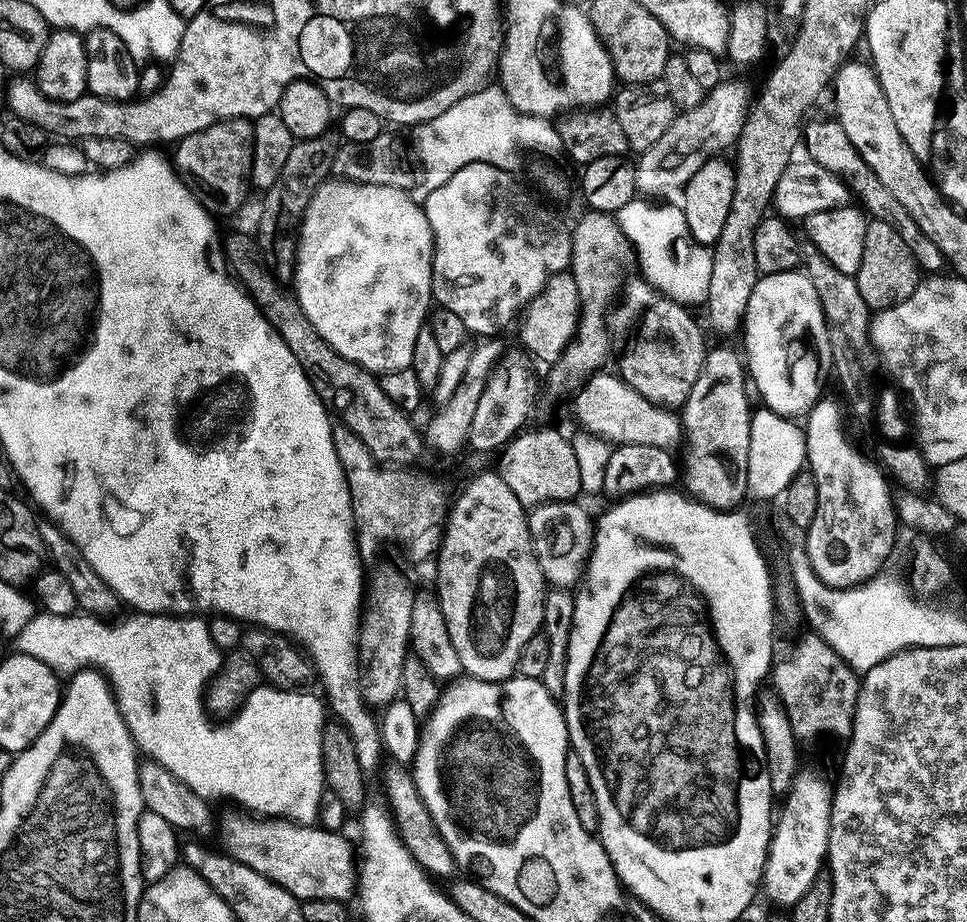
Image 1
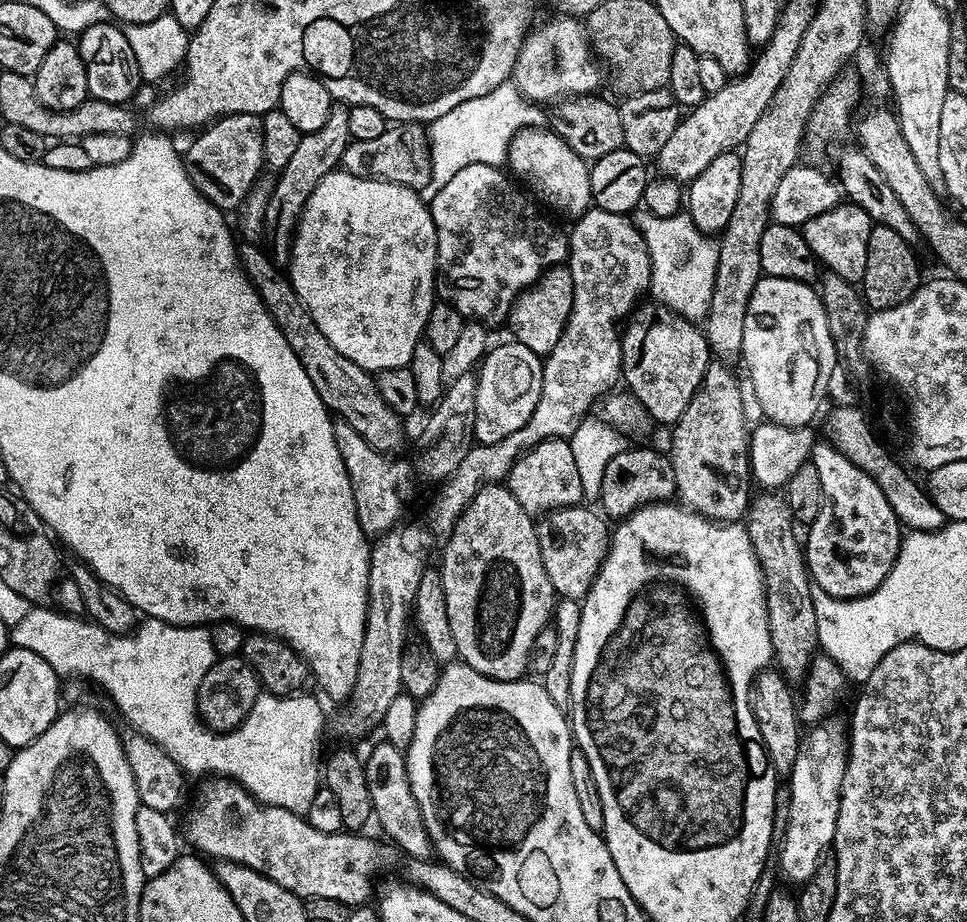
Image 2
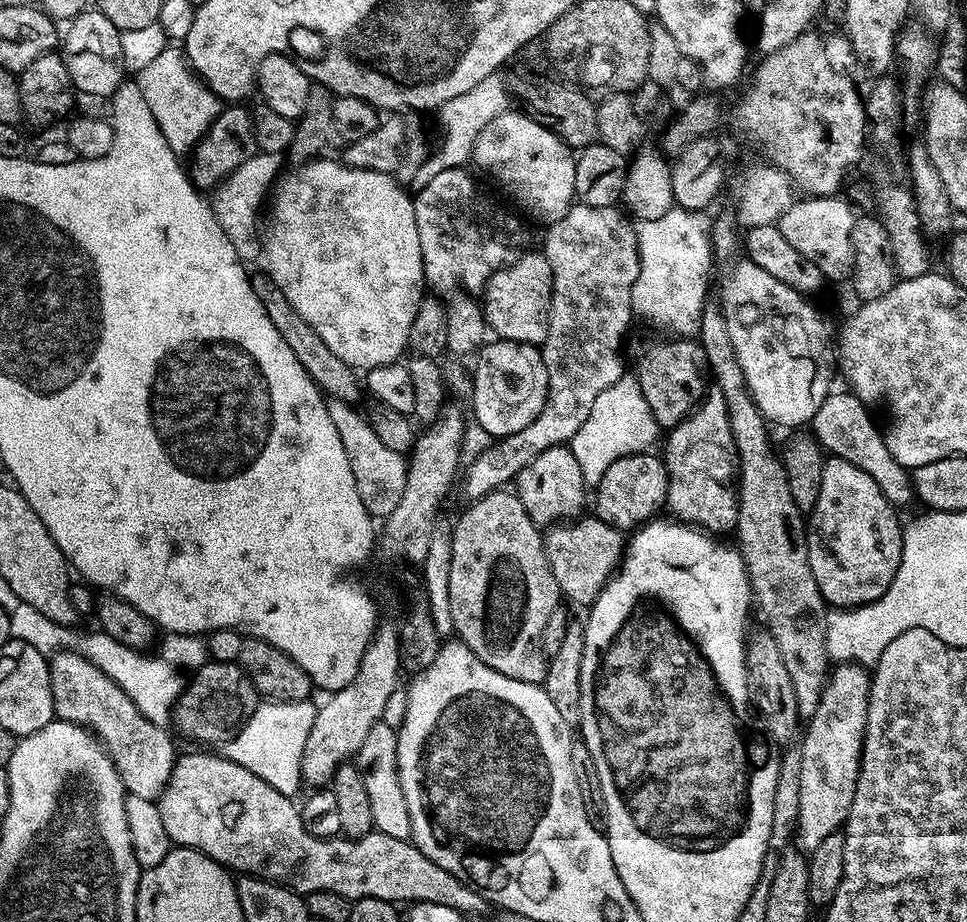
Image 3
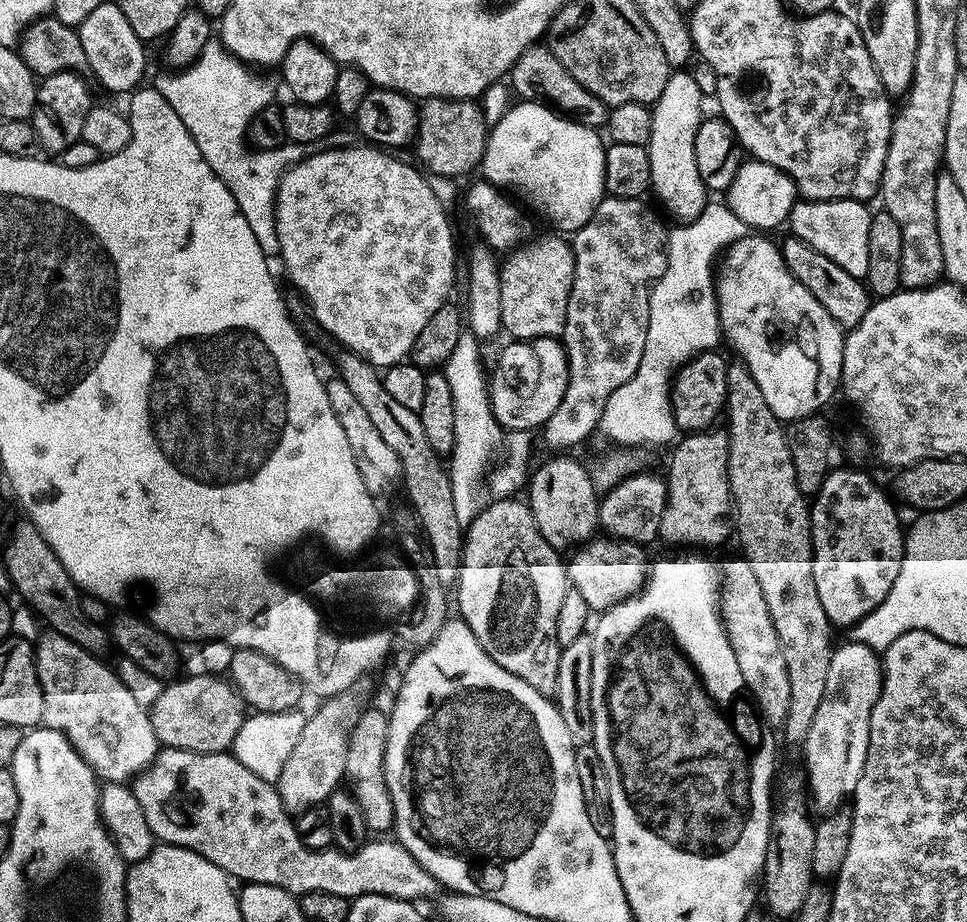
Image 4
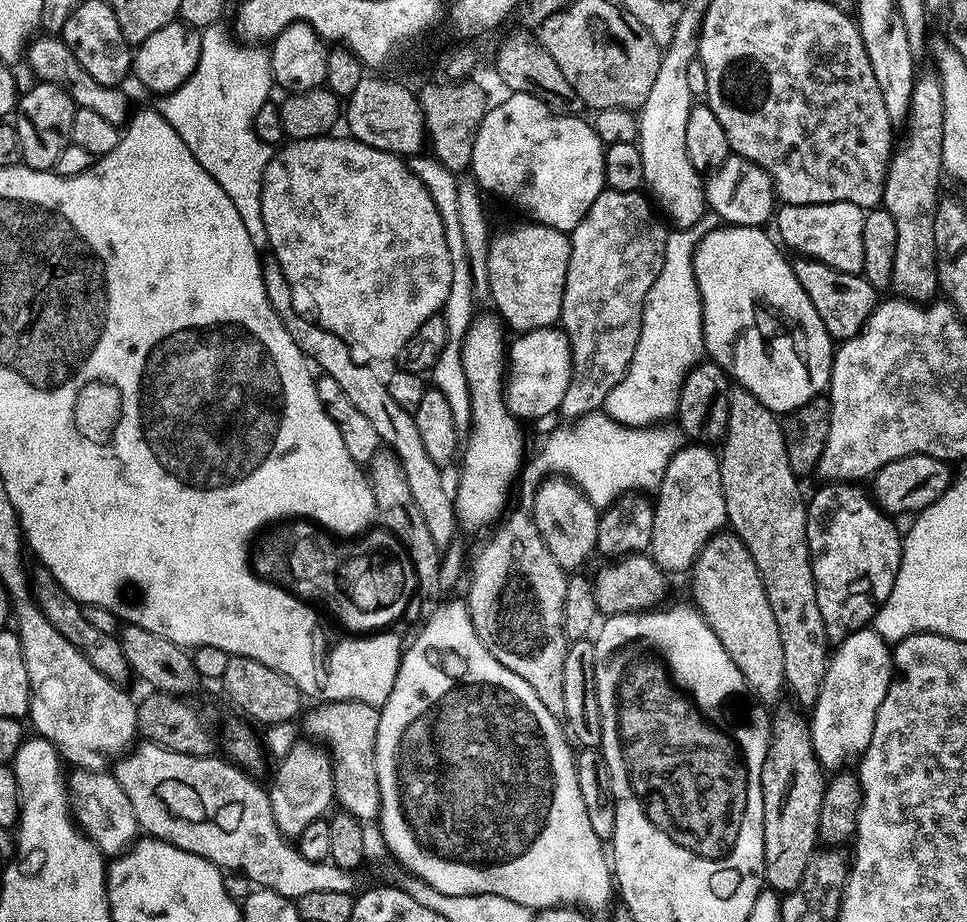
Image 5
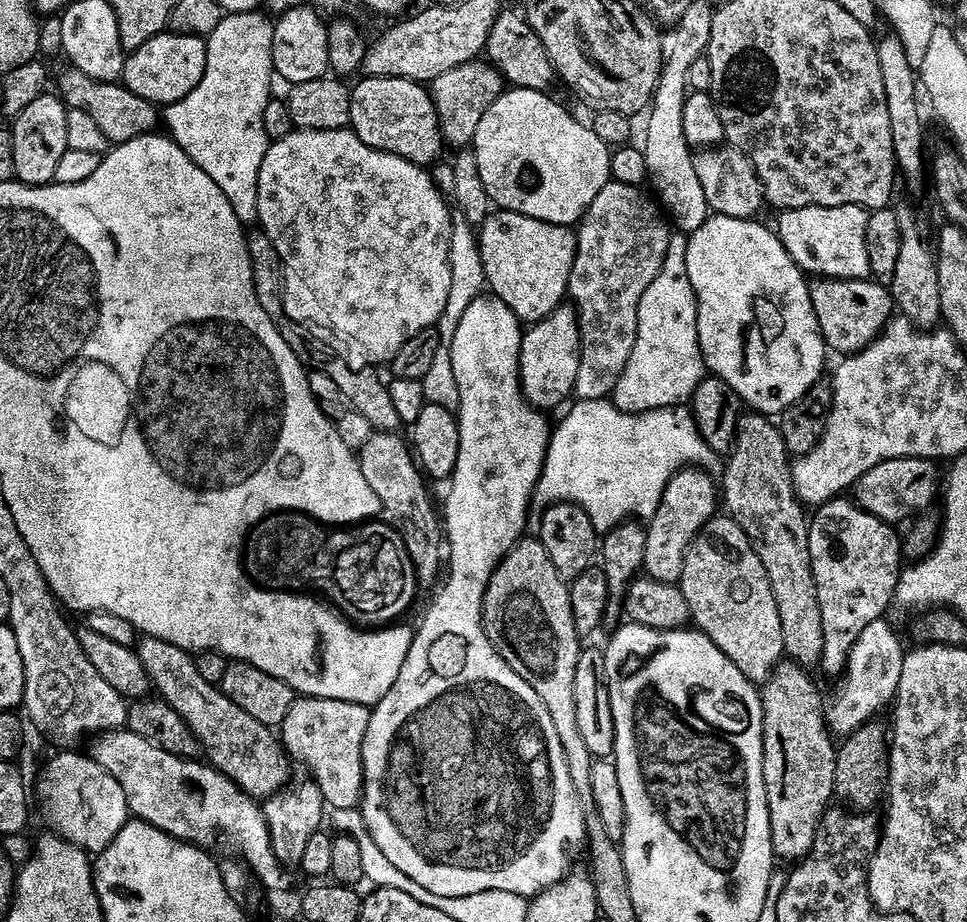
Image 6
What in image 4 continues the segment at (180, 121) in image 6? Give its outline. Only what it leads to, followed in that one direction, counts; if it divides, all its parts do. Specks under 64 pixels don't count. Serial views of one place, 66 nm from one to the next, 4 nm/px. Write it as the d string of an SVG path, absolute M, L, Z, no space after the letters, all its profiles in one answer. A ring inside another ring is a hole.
M210 38L195 63L158 77L154 80L154 87L178 114L207 164L234 194L239 210L249 223L264 256L276 258L280 254L275 214L276 188L292 165L320 152L322 148L318 142L289 143L268 151L249 146L247 134L250 121L254 114L276 98L275 82L254 72L257 71L225 51L217 39Z

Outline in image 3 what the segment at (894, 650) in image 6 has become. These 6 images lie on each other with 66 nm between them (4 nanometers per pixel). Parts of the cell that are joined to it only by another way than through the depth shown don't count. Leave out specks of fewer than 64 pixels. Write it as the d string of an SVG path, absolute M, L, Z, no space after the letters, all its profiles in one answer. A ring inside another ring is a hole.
M837 663L831 669L814 716L807 721L808 733L799 741L802 748L801 786L798 790L798 812L795 839L799 847L811 850L822 838L833 835L843 825L850 806L856 779L860 777L860 752L864 749L864 719L868 713L870 672L863 664Z

